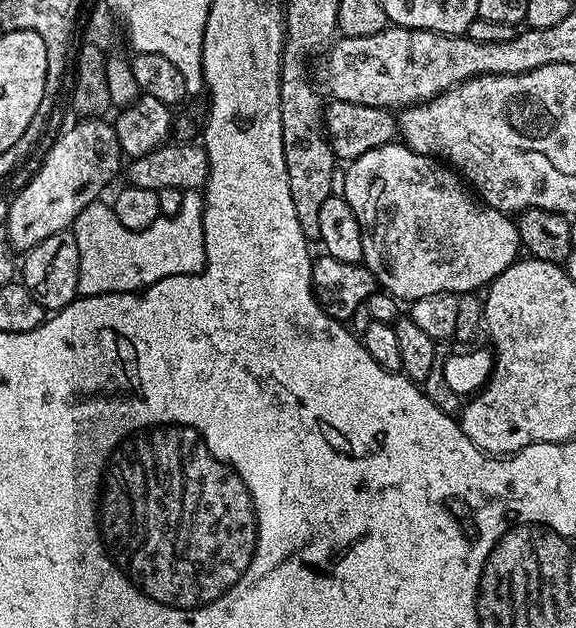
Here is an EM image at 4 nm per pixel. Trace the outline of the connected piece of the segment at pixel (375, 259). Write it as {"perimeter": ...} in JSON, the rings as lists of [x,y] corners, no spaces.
{"perimeter":[[[389,144],[382,148],[374,148],[370,152],[366,152],[366,156],[358,156],[354,159],[347,169],[344,170],[344,176],[346,178],[346,188],[343,198],[348,201],[350,208],[354,208],[354,216],[358,216],[358,224],[362,228],[363,263],[368,267],[368,271],[376,277],[377,283],[387,293],[393,294],[397,300],[403,300],[405,303],[411,304],[422,296],[434,296],[438,292],[459,296],[461,294],[483,291],[502,271],[510,268],[521,253],[522,247],[520,237],[516,231],[516,224],[509,215],[504,214],[500,210],[495,210],[492,206],[485,206],[483,201],[473,197],[466,189],[465,183],[457,171],[449,168],[445,163],[437,159],[429,158],[426,154],[414,152],[409,146]]]}

